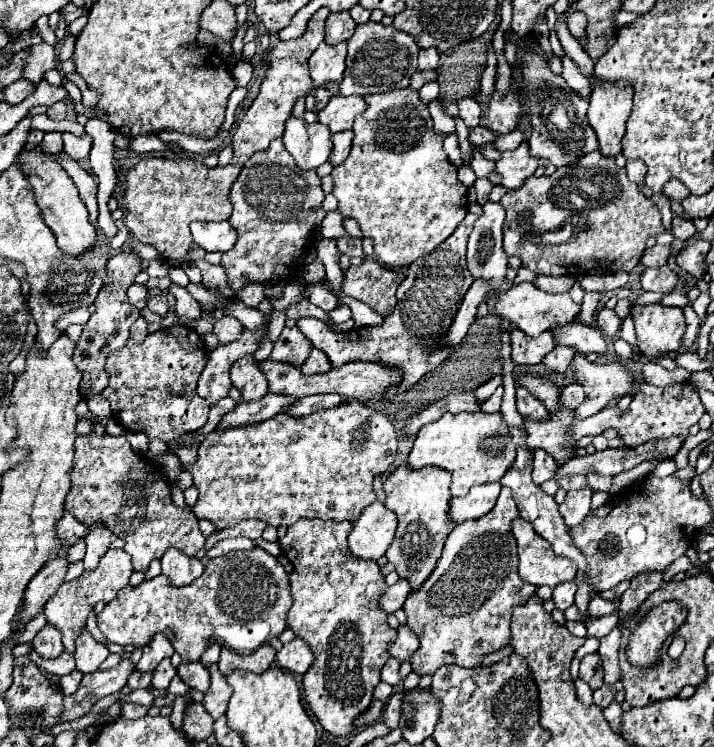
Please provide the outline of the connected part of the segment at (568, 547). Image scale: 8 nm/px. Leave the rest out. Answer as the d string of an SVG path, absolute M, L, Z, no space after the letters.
M512 427L512 429L510 429L510 435L512 435L512 439L514 439L514 443L516 443L516 461L514 461L514 465L510 467L510 471L504 475L504 479L500 479L500 483L502 483L504 487L510 487L510 489L512 489L514 499L516 499L516 505L518 505L518 511L520 511L520 517L522 517L522 519L528 519L528 521L536 527L536 531L538 531L546 541L550 541L554 553L560 555L560 557L570 557L570 559L578 565L578 573L576 573L576 585L578 585L576 607L578 607L578 611L580 611L582 621L586 623L588 619L592 619L592 617L588 615L588 605L590 605L592 597L598 595L598 591L596 591L590 583L586 583L586 567L588 567L586 557L584 557L582 551L572 543L570 527L564 523L560 511L558 511L558 503L554 501L554 497L546 495L546 493L532 481L532 477L530 477L530 471L532 471L532 455L534 455L534 453L528 451L528 447L524 447L524 429Z

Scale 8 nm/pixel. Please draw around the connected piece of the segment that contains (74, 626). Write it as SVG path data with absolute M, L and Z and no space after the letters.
M108 549L98 567L88 571L88 573L82 573L78 579L74 581L66 581L60 585L60 589L48 599L48 603L44 605L44 615L48 619L48 623L56 625L60 631L62 631L62 643L64 643L64 649L68 653L74 653L74 643L76 643L76 637L84 631L86 627L86 619L92 611L92 607L98 603L98 601L112 601L120 589L124 589L128 585L128 579L132 575L132 561L130 561L130 555L124 553L122 549Z

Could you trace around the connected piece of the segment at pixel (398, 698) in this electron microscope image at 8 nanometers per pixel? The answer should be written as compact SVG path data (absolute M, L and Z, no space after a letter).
M402 691L392 695L386 705L384 705L384 711L382 711L382 723L388 725L390 729L396 729L398 727L398 719L400 719L400 705L402 705Z

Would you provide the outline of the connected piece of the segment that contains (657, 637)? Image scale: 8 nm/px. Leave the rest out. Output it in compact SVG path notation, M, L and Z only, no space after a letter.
M664 603L654 607L632 633L628 643L628 657L634 665L646 667L658 659L658 651L668 635L672 635L684 621L684 611L678 603Z

